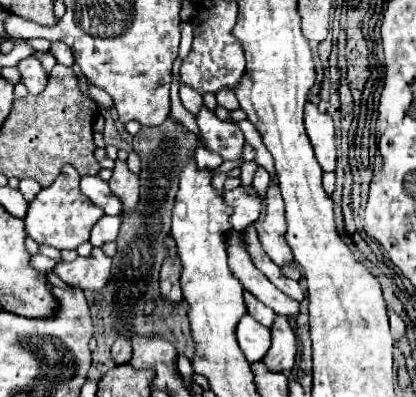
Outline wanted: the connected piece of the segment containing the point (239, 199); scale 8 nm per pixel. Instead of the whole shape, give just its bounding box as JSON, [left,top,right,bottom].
[225,186,261,232]

